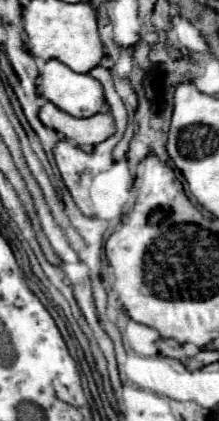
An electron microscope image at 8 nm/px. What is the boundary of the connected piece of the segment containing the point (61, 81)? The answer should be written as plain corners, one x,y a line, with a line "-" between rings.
52,59
44,63
39,75
36,81
37,92
72,117
92,117
100,113
106,103
102,85
90,73
76,73
68,65

